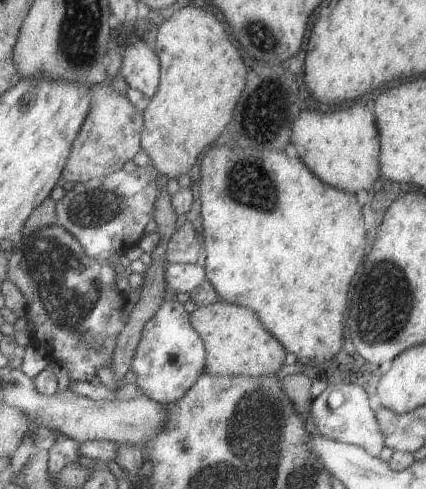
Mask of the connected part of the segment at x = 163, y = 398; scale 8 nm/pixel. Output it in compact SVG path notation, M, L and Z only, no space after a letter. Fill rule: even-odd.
M173 299L164 302L158 313L144 328L142 339L133 359L131 371L143 395L161 404L170 404L183 398L205 374L207 351L202 336L194 329L191 313Z

